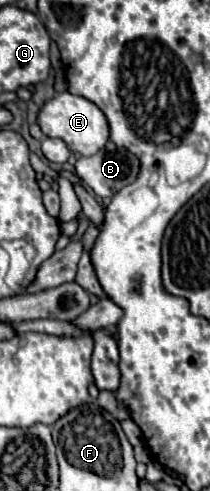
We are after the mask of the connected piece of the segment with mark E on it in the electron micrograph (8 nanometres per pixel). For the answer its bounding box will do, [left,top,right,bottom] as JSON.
[37,91,109,155]

